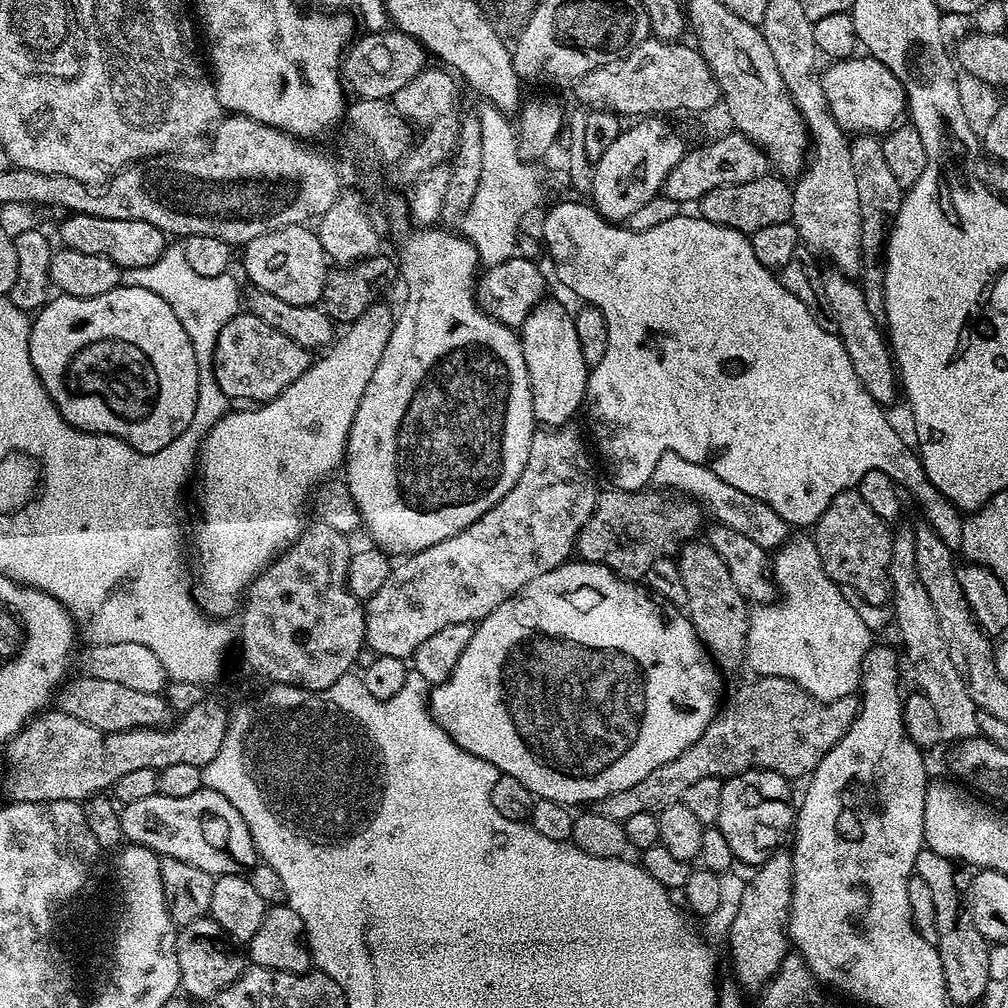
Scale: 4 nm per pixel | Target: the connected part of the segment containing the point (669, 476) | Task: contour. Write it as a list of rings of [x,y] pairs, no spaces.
[[[667,451],[662,454],[662,458],[655,464],[654,474],[652,475],[652,484],[660,490],[669,491],[691,498],[702,505],[707,511],[710,510],[712,517],[717,523],[730,526],[746,538],[750,538],[755,545],[762,546],[765,550],[780,545],[790,532],[788,525],[780,515],[775,514],[770,506],[758,499],[751,498],[742,490],[737,490],[730,486],[728,482],[722,481],[708,467],[700,463],[690,462],[689,459],[682,458],[681,455],[674,454],[673,451]]]

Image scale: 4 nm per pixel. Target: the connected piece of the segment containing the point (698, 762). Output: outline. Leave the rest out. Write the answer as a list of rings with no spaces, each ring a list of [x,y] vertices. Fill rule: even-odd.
[[[762,676],[752,681],[754,681],[753,684],[742,685],[733,694],[728,709],[725,712],[724,709],[717,711],[716,717],[708,723],[702,736],[682,755],[674,758],[674,762],[666,762],[666,766],[658,766],[658,770],[646,774],[646,778],[642,778],[642,782],[638,782],[626,790],[606,794],[606,798],[595,801],[594,810],[598,814],[602,814],[602,818],[614,818],[621,822],[639,812],[658,814],[662,810],[666,810],[666,806],[681,803],[688,787],[693,782],[698,782],[698,778],[710,778],[711,776],[727,778],[749,772],[751,768],[765,768],[771,772],[777,772],[788,777],[792,782],[796,782],[799,776],[801,778],[811,776],[818,766],[818,762],[822,762],[825,754],[843,738],[846,730],[850,730],[856,717],[857,697],[851,695],[838,701],[824,703],[814,699],[804,689],[786,678]]]

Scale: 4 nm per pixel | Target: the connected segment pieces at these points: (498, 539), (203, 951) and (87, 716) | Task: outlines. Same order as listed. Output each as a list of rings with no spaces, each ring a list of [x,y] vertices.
[[[572,427],[533,431],[530,454],[518,482],[493,508],[466,530],[420,552],[405,555],[401,564],[393,563],[386,583],[364,604],[364,642],[376,651],[377,657],[404,660],[430,634],[438,634],[446,626],[485,620],[502,602],[534,582],[534,578],[562,566],[573,555],[578,534],[596,509],[598,487],[592,477],[592,460],[584,453],[584,440],[579,430]]]
[[[211,915],[203,916],[194,922],[183,925],[176,937],[176,957],[178,958],[182,992],[193,996],[196,1000],[207,1002],[226,986],[233,984],[246,967],[242,956],[242,961],[240,961],[240,956],[235,950],[237,951],[226,939],[218,922],[213,920]]]
[[[83,674],[77,677],[77,680],[69,679],[60,685],[54,704],[59,711],[70,714],[70,718],[78,718],[86,722],[86,726],[94,726],[94,730],[125,732],[135,728],[167,728],[173,723],[174,711],[161,693],[133,690],[118,682],[102,682],[102,678]]]

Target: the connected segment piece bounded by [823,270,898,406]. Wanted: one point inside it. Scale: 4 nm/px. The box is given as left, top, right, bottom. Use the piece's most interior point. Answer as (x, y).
(870, 353)

